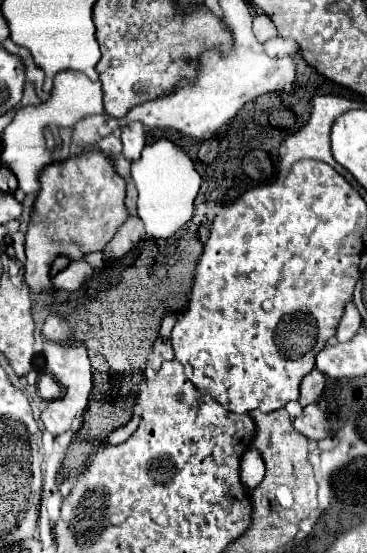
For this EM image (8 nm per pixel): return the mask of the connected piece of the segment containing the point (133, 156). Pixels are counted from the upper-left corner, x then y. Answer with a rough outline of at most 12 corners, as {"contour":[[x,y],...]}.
{"contour":[[141,124],[123,128],[123,156],[139,160],[145,148]]}

